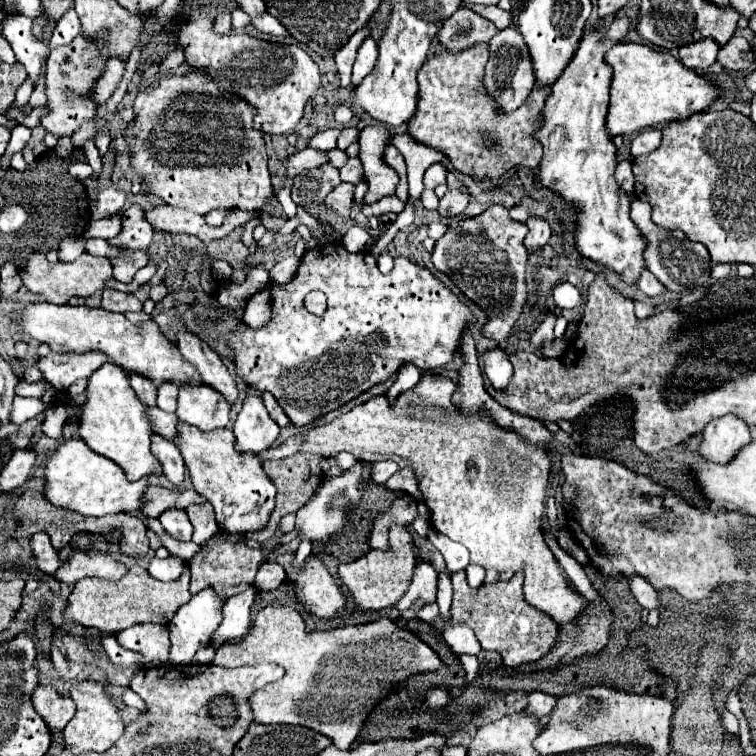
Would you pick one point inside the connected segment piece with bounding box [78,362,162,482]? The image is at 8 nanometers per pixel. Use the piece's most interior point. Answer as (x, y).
(114, 424)

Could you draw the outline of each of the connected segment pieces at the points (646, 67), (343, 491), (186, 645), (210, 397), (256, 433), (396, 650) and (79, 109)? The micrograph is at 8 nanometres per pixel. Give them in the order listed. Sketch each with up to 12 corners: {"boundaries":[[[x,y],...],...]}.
{"boundaries":[[[620,42],[606,126],[640,132],[706,110],[716,82]],[[358,462],[326,484],[296,512],[304,538],[342,532],[350,506],[372,464]],[[202,590],[172,622],[168,664],[190,666],[222,620],[224,602]],[[182,386],[176,416],[204,432],[224,428],[230,404],[214,388]],[[244,400],[234,422],[236,450],[270,448],[280,426],[262,400]],[[262,608],[210,664],[276,662],[256,724],[312,728],[348,750],[408,676],[440,668],[388,618],[306,632]],[[82,36],[52,48],[46,70],[56,138],[94,116],[104,62]]]}

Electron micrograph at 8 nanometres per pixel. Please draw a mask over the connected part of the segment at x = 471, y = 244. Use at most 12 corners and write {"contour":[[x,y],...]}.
{"contour":[[454,218],[432,264],[508,346],[526,304],[526,224]]}

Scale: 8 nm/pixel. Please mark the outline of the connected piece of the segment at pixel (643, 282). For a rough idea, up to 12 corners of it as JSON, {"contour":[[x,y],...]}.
{"contour":[[648,270],[642,272],[638,288],[646,296],[662,296],[666,288]]}

